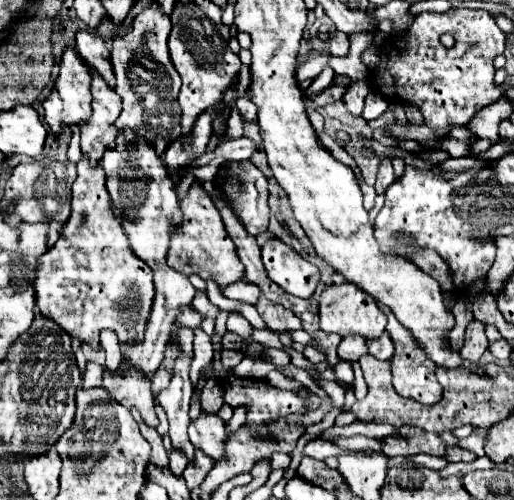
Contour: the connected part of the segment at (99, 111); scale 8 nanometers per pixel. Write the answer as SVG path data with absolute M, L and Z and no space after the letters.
M92 71L92 115L80 125L82 151L90 157L92 163L100 163L102 153L108 147L116 145L118 129L114 125L120 115L120 95L116 89L108 87L106 81Z

